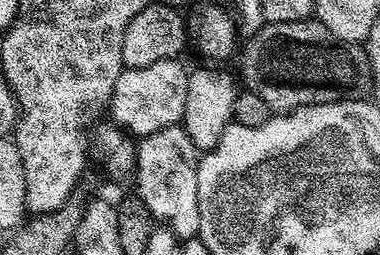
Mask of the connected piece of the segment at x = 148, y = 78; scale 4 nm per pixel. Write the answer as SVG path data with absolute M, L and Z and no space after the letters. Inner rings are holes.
M165 59L156 61L156 65L128 67L122 70L120 77L116 77L116 89L112 89L109 118L134 137L151 135L165 127L181 124L189 74L180 64L178 59Z

